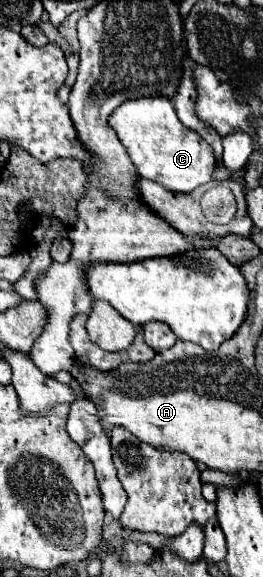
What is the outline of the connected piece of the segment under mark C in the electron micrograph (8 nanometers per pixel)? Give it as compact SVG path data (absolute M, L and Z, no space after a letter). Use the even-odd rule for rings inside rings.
M158 95L124 101L108 121L126 145L140 177L152 179L170 191L192 191L212 179L212 171L216 167L212 147L198 133L180 123L172 99Z

